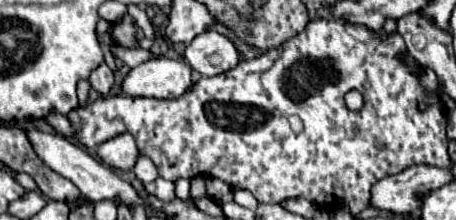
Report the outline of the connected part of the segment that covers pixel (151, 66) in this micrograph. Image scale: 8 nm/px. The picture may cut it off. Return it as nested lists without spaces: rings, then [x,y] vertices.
[[[156,57],[130,69],[122,81],[122,93],[132,97],[176,99],[192,85],[192,67],[186,61]]]

